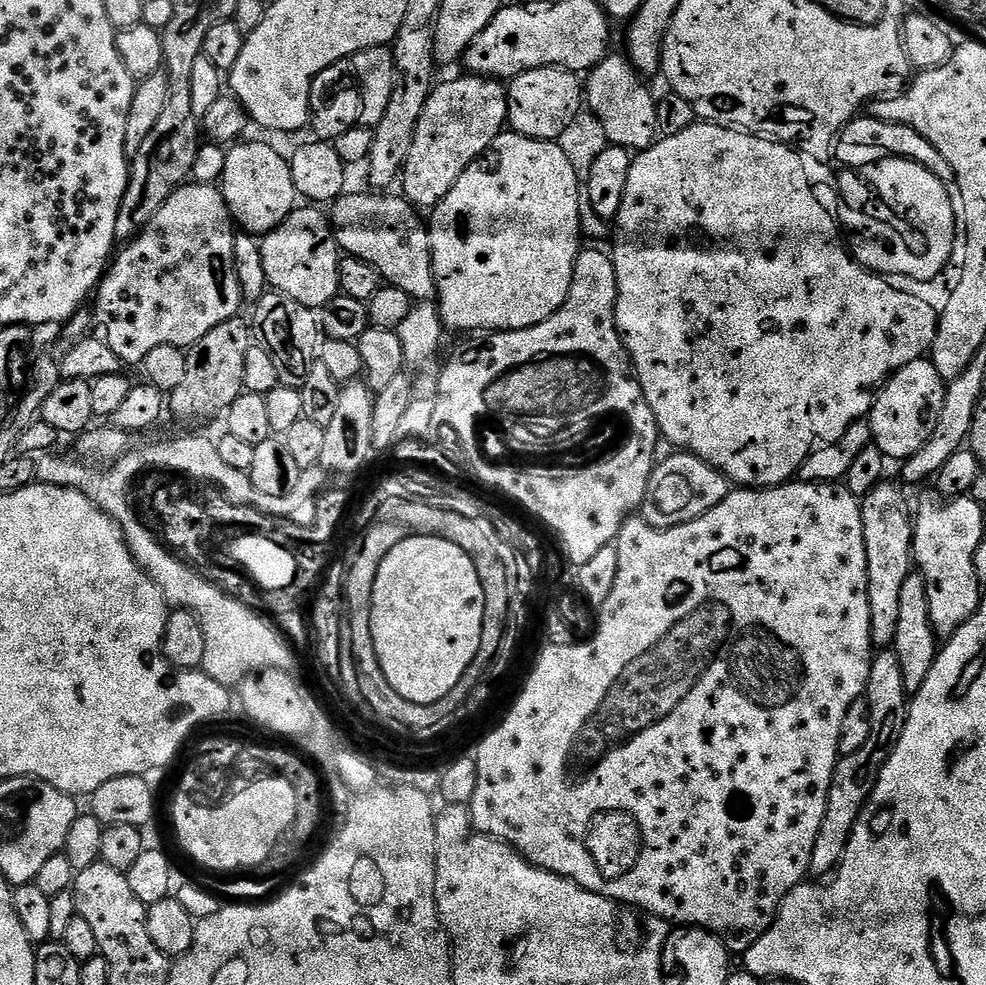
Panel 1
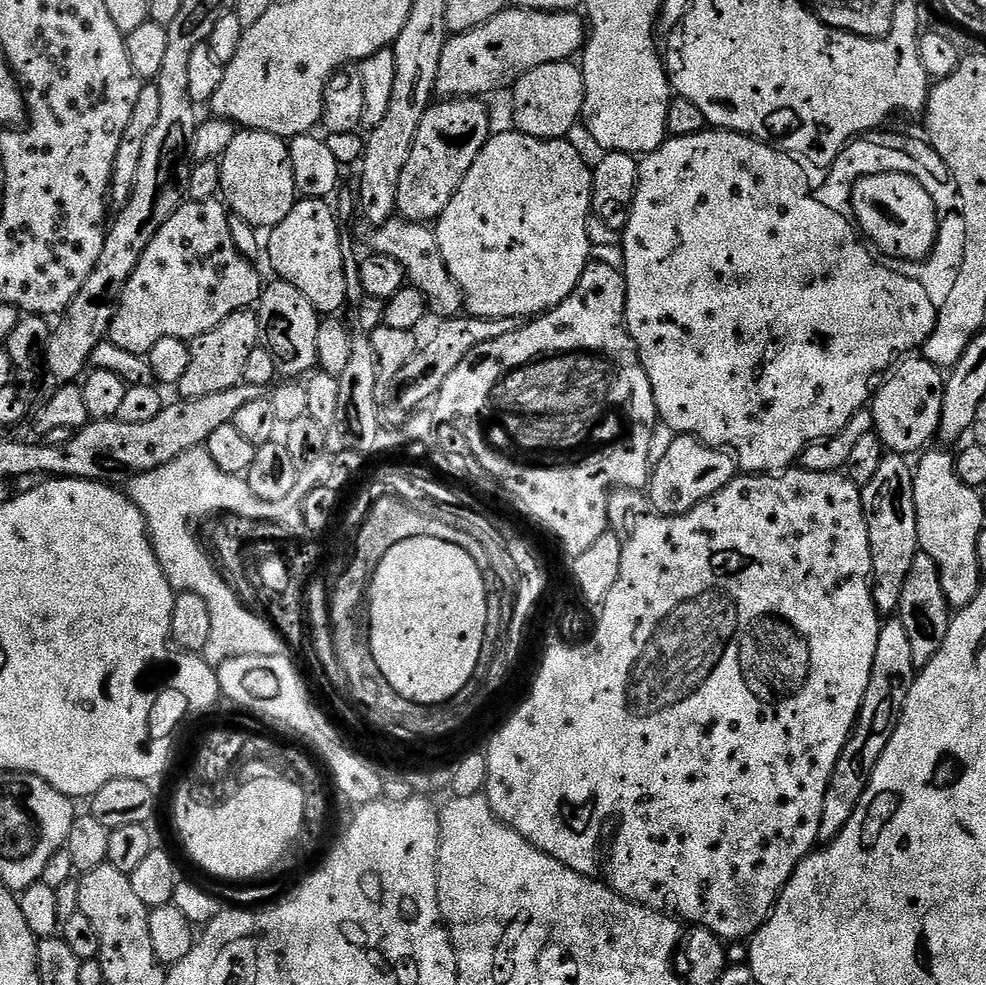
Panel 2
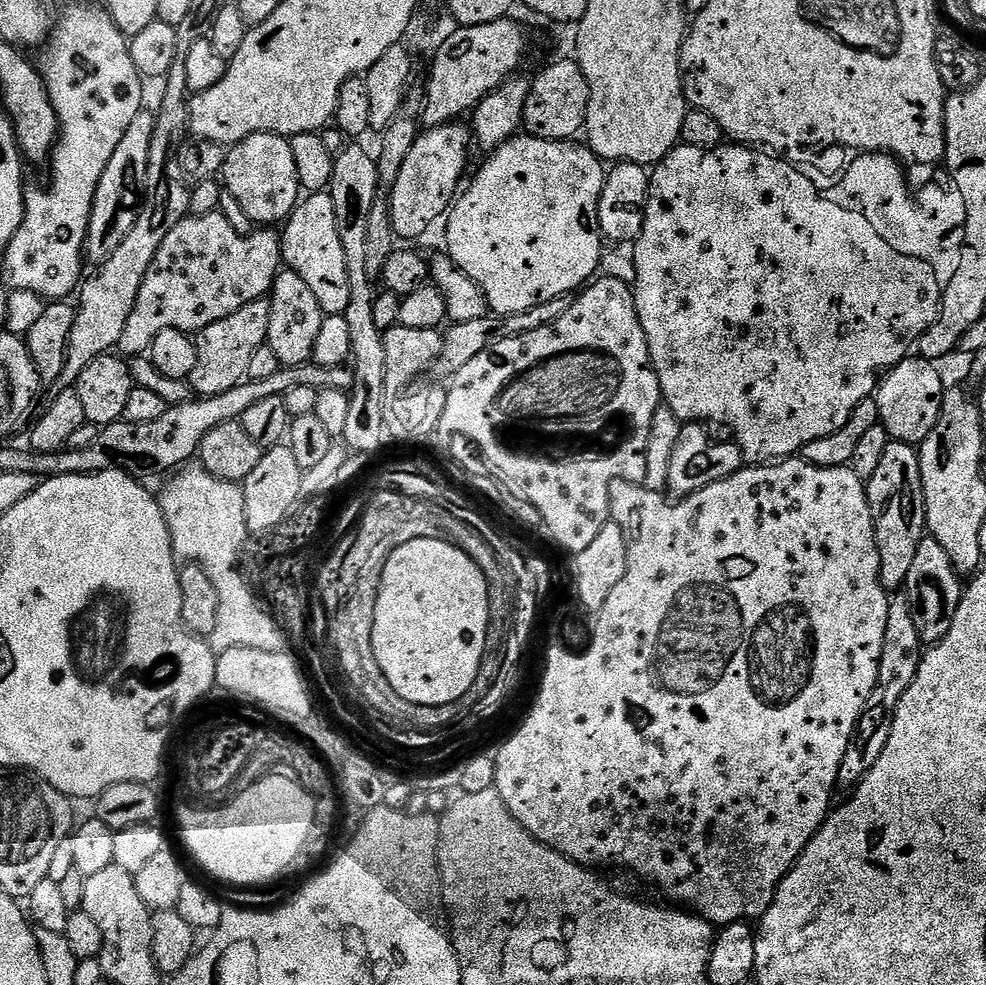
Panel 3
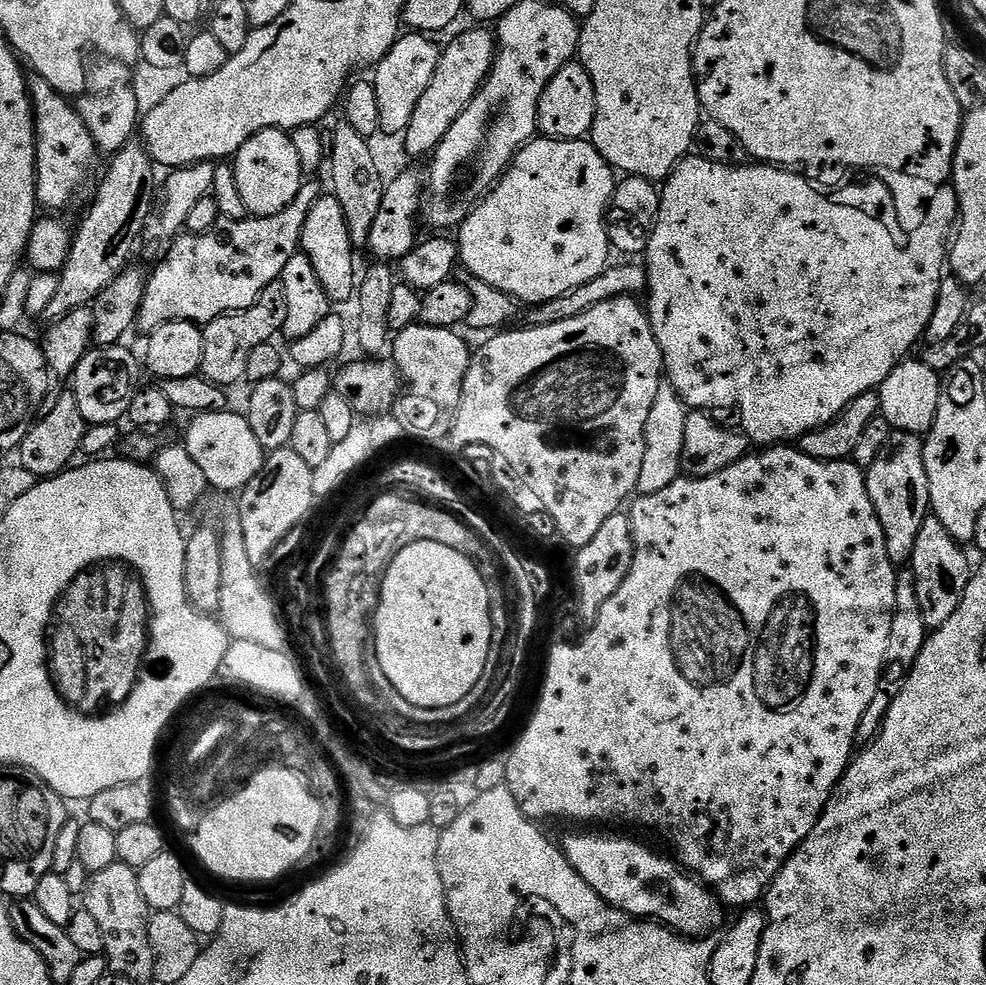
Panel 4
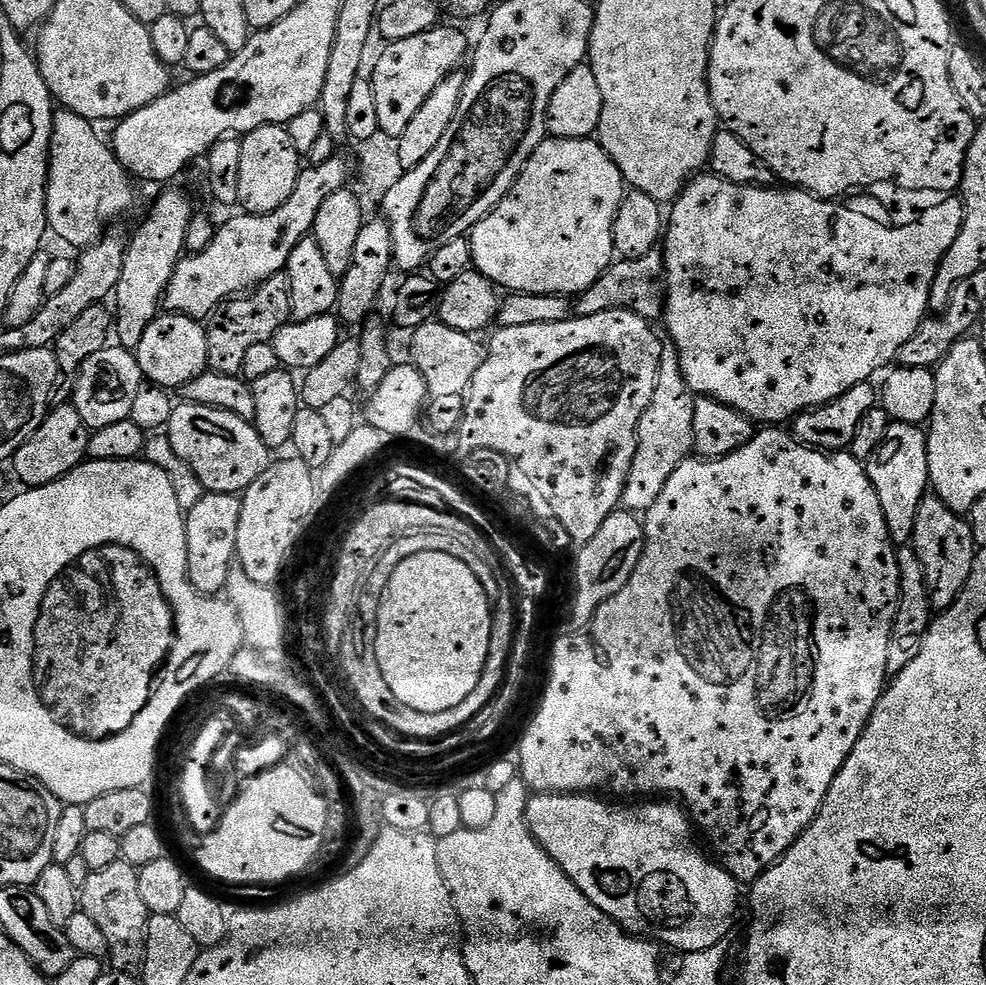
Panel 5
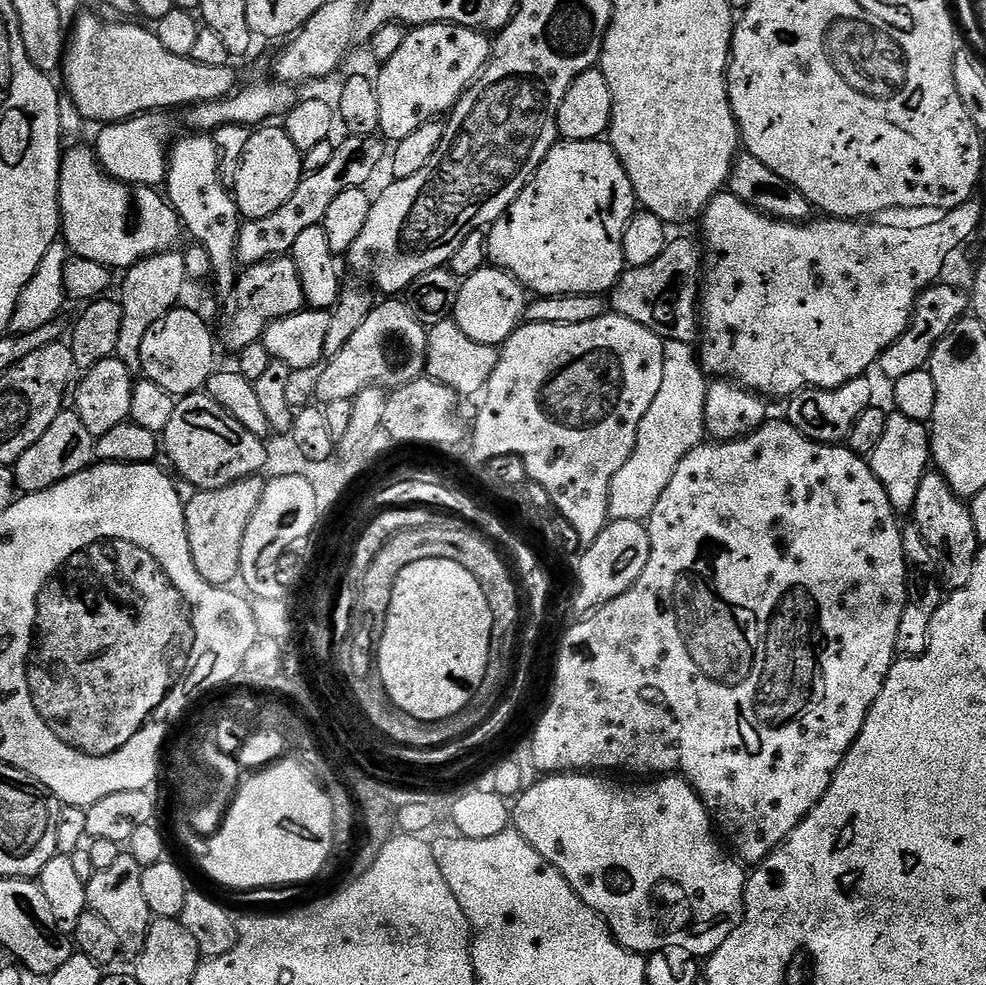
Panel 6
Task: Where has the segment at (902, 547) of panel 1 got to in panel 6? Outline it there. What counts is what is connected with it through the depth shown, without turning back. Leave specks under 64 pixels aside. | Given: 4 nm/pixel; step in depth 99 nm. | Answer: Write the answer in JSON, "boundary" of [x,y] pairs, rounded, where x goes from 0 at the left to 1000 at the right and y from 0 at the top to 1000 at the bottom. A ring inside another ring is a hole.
{"boundary":[[[906,417],[899,428],[899,441],[895,441],[895,449],[884,459],[882,470],[910,521],[924,521],[927,506],[931,506],[931,493],[935,493],[935,485],[943,477],[942,436],[934,427]]]}

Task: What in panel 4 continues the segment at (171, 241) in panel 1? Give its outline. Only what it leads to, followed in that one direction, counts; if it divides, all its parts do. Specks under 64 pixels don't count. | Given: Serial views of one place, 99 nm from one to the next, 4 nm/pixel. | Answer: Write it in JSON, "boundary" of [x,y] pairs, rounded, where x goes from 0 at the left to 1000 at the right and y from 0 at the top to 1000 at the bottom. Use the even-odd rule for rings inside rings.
{"boundary":[[[310,185],[302,193],[302,201],[277,219],[257,219],[251,223],[228,223],[224,221],[214,236],[206,236],[204,240],[194,238],[182,239],[169,250],[162,269],[149,281],[146,289],[146,302],[137,332],[153,339],[160,331],[177,325],[192,325],[194,329],[209,330],[222,321],[232,321],[235,317],[244,317],[258,311],[264,305],[266,294],[270,290],[281,287],[290,274],[290,266],[304,256],[306,229],[310,229],[310,217],[314,217],[314,209],[327,197],[327,191],[316,185]]]}

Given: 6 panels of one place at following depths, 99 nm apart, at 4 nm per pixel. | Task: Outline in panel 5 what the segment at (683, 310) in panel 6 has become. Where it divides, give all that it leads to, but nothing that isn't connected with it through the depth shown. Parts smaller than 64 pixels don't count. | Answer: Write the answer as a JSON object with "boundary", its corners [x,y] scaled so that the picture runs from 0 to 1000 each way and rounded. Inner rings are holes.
{"boundary":[[[666,254],[642,264],[626,263],[619,271],[614,272],[602,290],[583,302],[582,313],[589,321],[601,321],[619,315],[635,315],[658,327],[665,327],[668,321],[670,324],[675,317],[673,256]]]}

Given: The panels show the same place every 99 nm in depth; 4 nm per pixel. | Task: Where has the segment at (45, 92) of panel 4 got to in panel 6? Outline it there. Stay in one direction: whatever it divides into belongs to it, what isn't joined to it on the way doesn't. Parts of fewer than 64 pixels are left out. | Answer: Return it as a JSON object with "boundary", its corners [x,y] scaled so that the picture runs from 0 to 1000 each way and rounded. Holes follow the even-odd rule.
{"boundary":[[[92,149],[73,150],[70,154],[68,151],[61,164],[61,230],[64,247],[69,249],[72,259],[106,268],[115,274],[129,274],[155,259],[175,255],[183,244],[183,236],[185,240],[183,219],[160,196],[158,191],[126,187],[111,179]]]}

